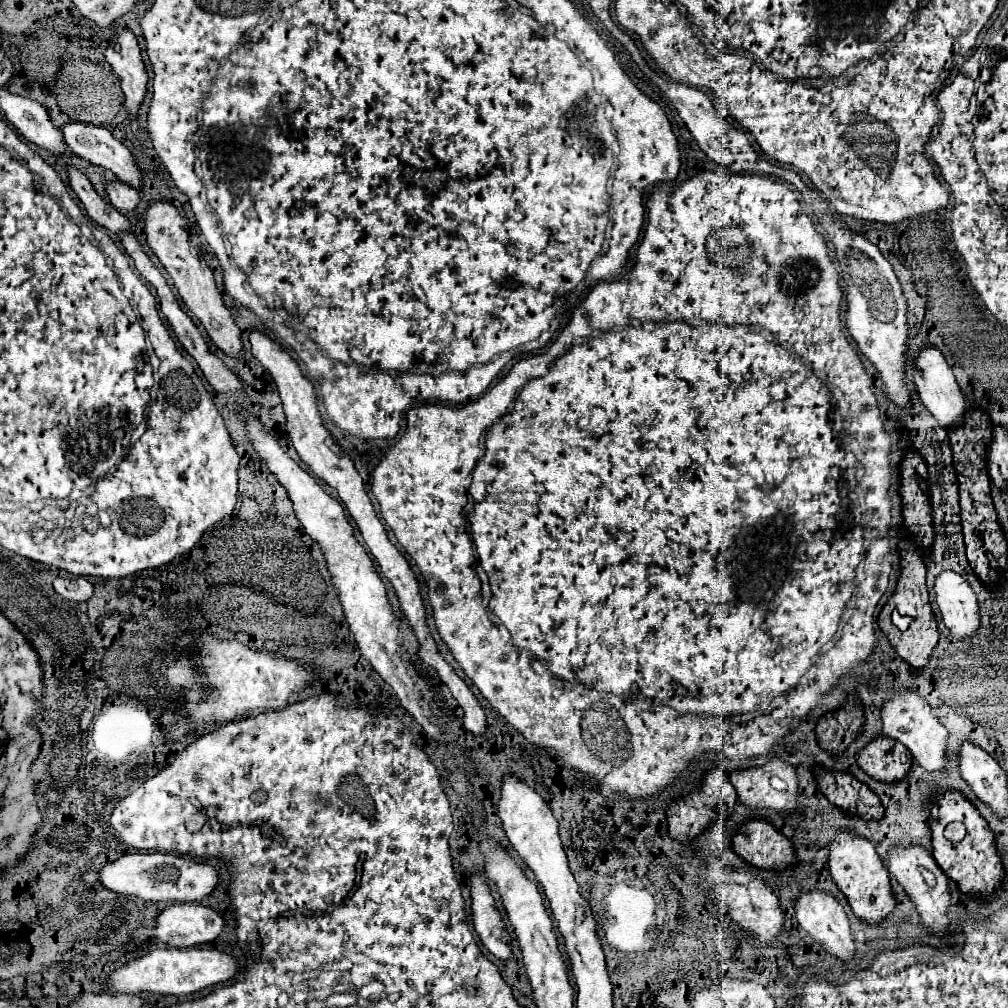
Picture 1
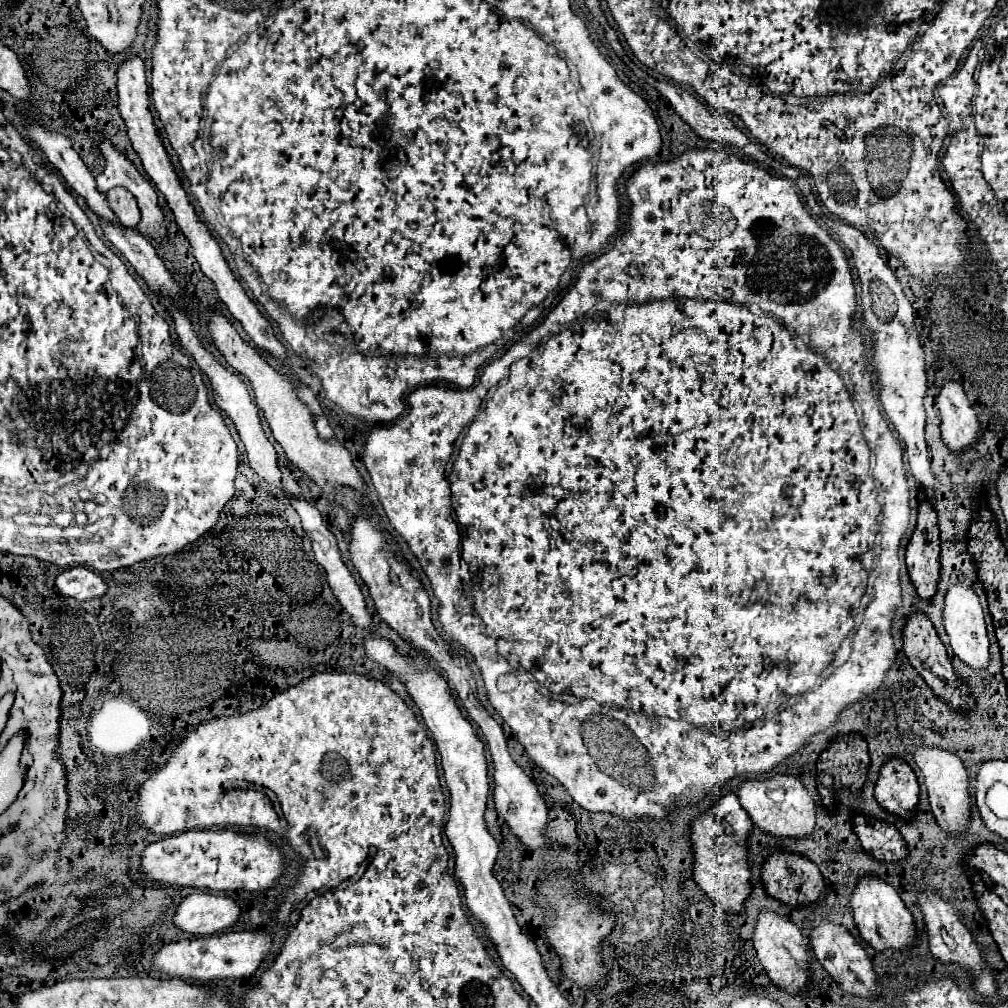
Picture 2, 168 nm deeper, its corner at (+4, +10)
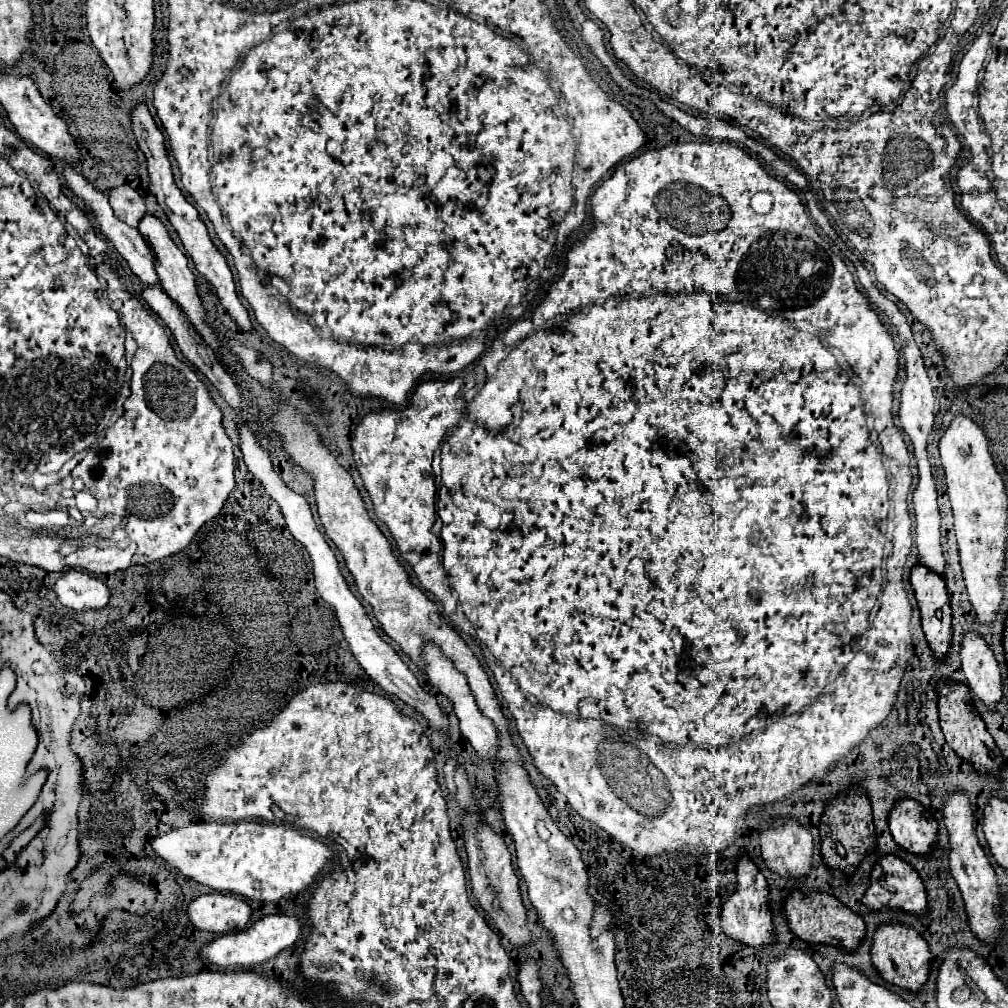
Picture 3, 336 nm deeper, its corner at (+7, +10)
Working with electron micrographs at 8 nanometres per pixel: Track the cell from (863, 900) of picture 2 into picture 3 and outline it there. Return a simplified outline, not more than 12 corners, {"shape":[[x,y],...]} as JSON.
{"shape":[[881,925],[873,965],[887,983],[917,993],[929,947],[905,925]]}

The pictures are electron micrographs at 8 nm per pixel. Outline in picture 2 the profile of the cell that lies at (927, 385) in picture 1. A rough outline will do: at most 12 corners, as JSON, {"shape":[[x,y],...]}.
{"shape":[[944,381],[936,397],[942,439],[964,451],[980,437],[962,383]]}

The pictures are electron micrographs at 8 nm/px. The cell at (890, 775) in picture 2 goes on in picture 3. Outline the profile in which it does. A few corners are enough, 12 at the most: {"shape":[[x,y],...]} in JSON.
{"shape":[[921,803],[895,805],[895,843],[919,857],[937,845],[937,821]]}

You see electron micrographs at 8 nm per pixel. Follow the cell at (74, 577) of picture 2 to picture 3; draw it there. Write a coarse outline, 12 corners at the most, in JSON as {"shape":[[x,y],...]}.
{"shape":[[67,571],[55,593],[83,611],[109,603],[109,587],[85,571]]}

